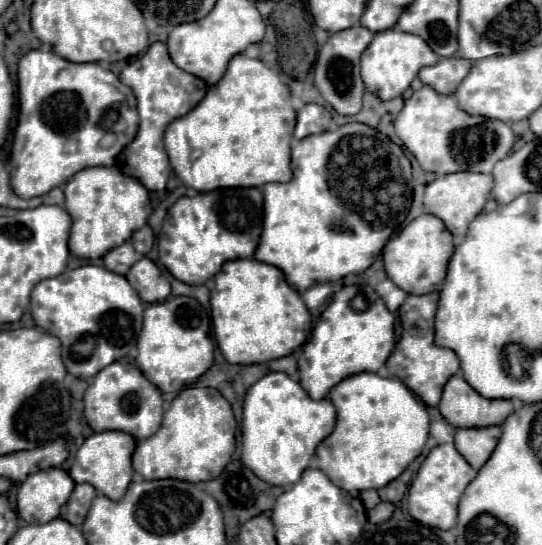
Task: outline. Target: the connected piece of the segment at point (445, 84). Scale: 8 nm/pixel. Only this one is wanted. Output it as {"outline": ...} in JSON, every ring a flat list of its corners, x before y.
{"outline":[[442,59,432,67,420,71,420,81,440,95,452,95,462,79,468,75,472,63,468,59]]}

